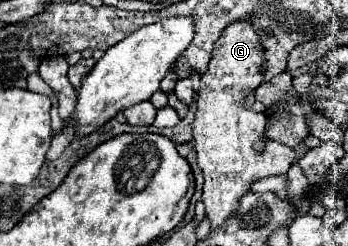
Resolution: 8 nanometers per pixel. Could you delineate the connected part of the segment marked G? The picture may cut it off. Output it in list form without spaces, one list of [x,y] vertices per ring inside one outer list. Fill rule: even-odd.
[[[249,16],[245,20],[231,22],[223,30],[223,34],[219,36],[219,40],[213,46],[211,62],[209,62],[207,70],[201,74],[201,88],[197,92],[197,112],[195,112],[195,122],[193,122],[193,142],[195,142],[195,150],[197,150],[197,164],[205,174],[203,204],[207,208],[207,218],[211,222],[211,230],[217,230],[223,224],[223,220],[231,218],[239,210],[241,198],[247,192],[251,192],[251,186],[257,180],[261,180],[265,176],[285,176],[297,156],[293,148],[287,148],[283,144],[277,144],[277,142],[265,138],[265,134],[263,134],[265,132],[265,114],[263,112],[255,112],[253,108],[241,106],[243,92],[257,88],[263,82],[263,76],[261,76],[263,58],[265,58],[265,50],[263,50],[259,32],[255,28],[255,16]],[[259,140],[265,144],[263,152],[257,152],[253,148],[253,144]]]

